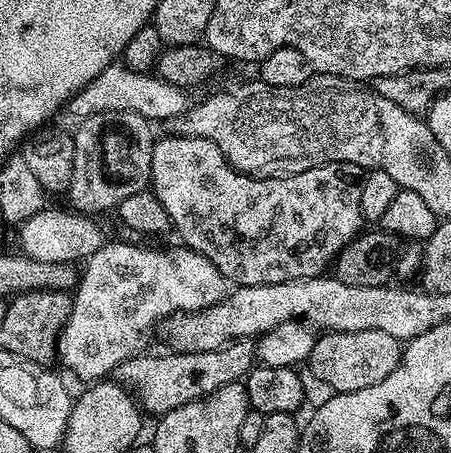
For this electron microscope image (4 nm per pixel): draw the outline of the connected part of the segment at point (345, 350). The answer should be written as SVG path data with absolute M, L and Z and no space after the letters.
M328 331L317 336L308 356L306 368L318 379L322 379L322 382L328 383L335 394L362 391L362 387L374 387L374 383L382 383L382 379L386 379L390 371L397 369L401 352L401 341L394 339L394 335L386 335L386 331Z

